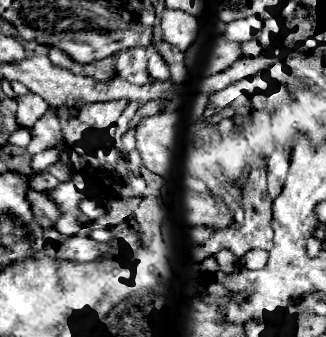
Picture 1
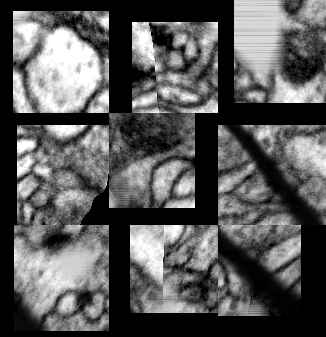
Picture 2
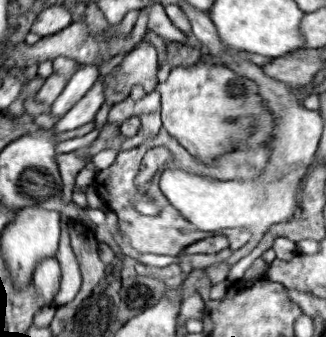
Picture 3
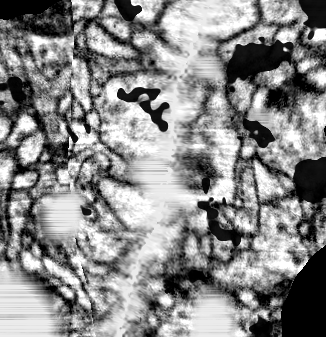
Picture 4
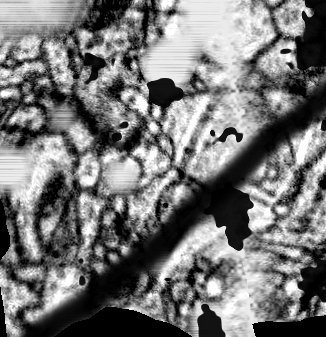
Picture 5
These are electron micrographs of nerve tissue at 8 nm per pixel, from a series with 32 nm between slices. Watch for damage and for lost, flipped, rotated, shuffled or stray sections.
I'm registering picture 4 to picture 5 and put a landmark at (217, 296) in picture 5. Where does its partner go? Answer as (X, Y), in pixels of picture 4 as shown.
(170, 309)

